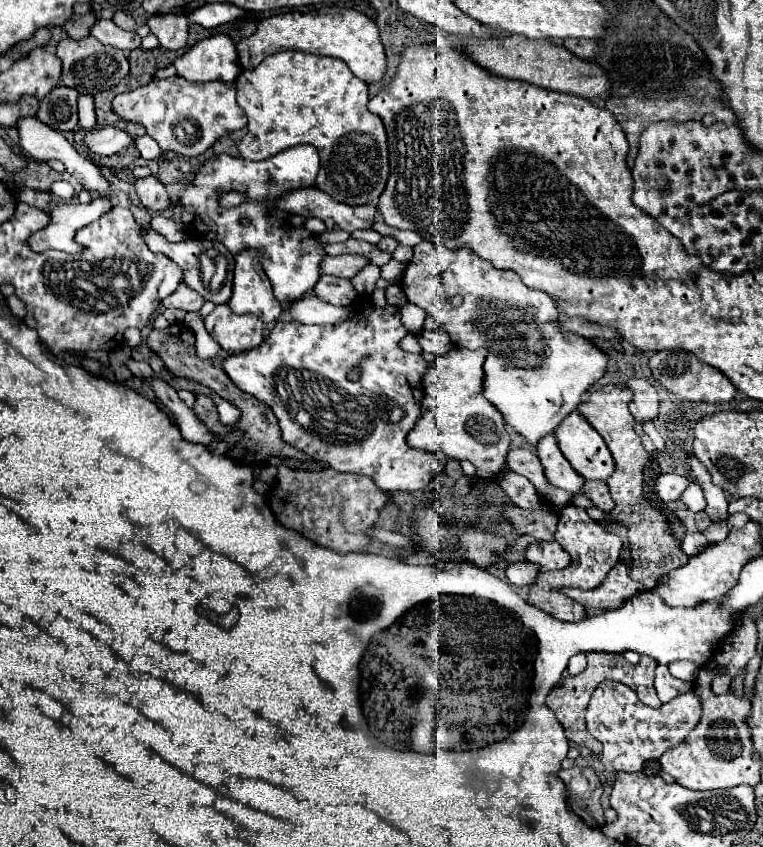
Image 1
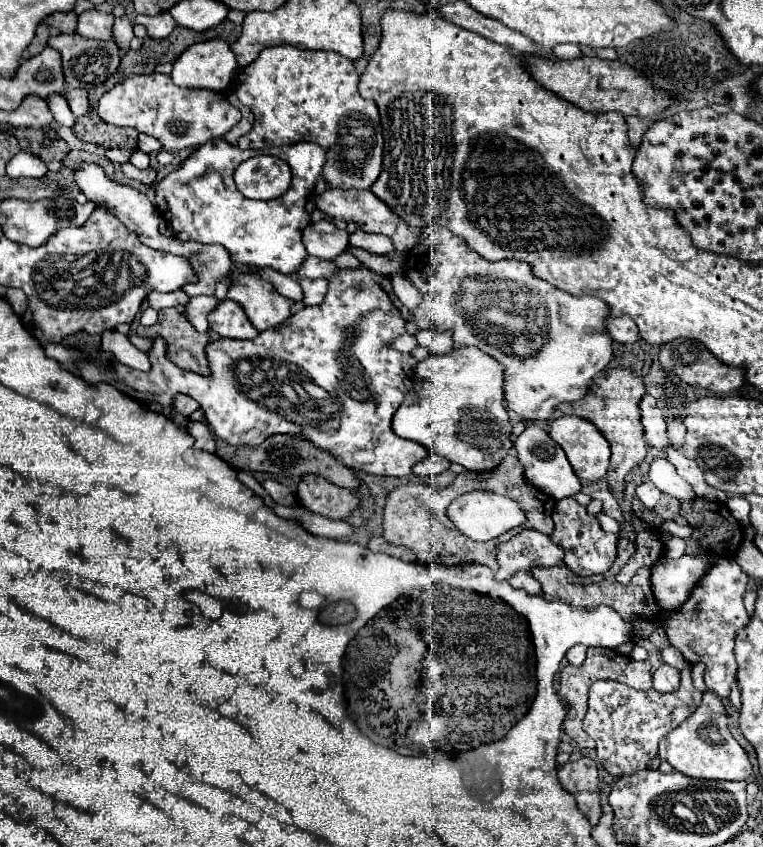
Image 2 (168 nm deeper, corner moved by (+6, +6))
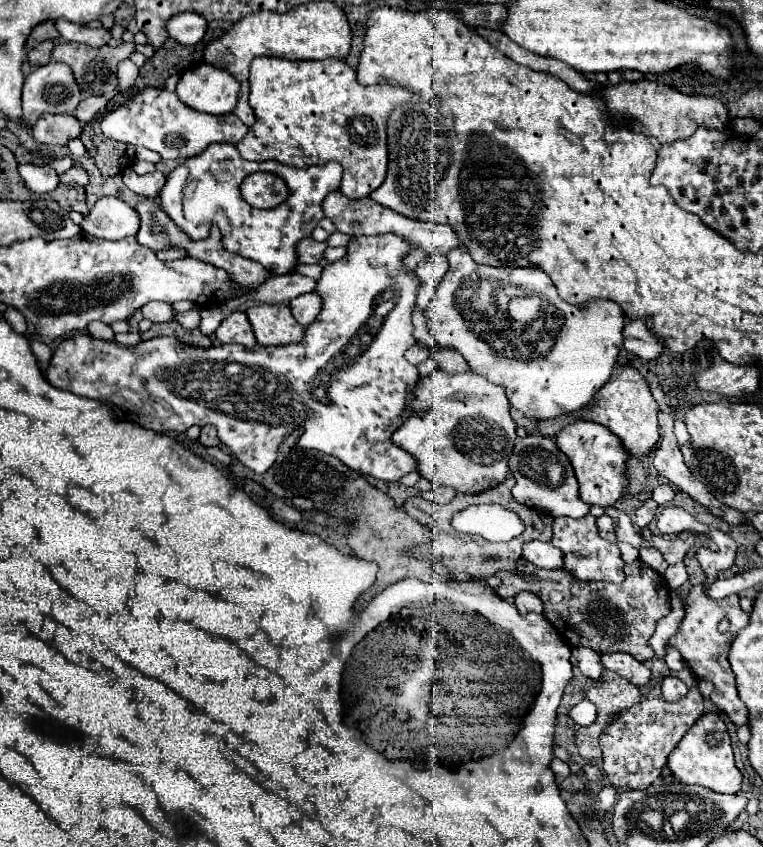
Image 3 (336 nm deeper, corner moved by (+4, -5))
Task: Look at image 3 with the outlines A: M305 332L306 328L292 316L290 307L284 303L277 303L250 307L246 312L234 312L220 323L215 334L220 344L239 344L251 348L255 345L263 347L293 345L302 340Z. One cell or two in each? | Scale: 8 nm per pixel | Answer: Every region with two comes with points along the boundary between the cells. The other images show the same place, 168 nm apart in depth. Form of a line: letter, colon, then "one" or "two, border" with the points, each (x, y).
A: two, border (246, 312), (251, 328), (257, 344)

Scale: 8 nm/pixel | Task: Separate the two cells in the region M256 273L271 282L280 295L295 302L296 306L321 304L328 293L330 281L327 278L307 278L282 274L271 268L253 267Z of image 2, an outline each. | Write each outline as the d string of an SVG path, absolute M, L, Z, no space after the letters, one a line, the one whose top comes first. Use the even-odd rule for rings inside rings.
M253 267L253 269L256 270L256 273L260 274L264 280L271 282L280 295L295 302L298 307L303 306L303 290L296 276L282 274L282 272L277 272L277 270L271 268L260 269Z
M299 277L298 282L303 290L303 306L321 304L328 293L330 281L327 278Z

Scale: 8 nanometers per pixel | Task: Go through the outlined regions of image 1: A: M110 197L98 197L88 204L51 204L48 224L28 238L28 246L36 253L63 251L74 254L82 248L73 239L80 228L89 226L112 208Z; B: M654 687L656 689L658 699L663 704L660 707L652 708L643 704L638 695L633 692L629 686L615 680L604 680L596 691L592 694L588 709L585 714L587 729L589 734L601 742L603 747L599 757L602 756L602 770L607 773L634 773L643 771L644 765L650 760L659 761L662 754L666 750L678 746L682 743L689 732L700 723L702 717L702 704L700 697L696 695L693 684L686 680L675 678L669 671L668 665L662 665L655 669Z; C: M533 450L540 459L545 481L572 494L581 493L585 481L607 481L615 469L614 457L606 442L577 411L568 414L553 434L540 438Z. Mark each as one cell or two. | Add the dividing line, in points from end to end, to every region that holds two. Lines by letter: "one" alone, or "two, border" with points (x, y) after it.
A: one
B: two, border (692, 689), (690, 688), (686, 692), (676, 695), (670, 701), (663, 703)
C: two, border (553, 434), (563, 457), (585, 480)

